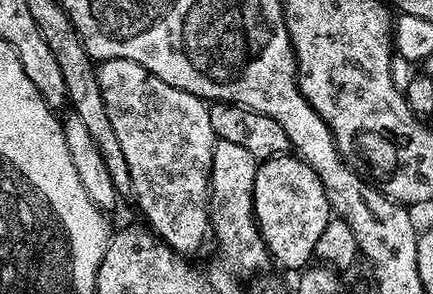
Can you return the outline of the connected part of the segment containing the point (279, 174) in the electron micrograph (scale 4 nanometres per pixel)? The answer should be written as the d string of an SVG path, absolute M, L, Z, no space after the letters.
M281 155L259 162L254 179L254 215L271 260L288 269L300 271L313 260L318 239L333 216L333 211L326 199L322 179L316 174L314 167L307 165L299 155Z

